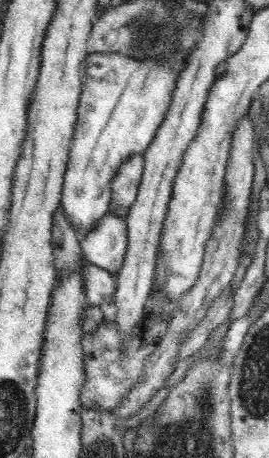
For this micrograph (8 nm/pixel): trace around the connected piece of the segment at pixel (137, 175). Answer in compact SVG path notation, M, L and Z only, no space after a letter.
M135 153L123 163L111 185L109 211L123 220L128 217L131 204L136 200L144 169L144 155Z

